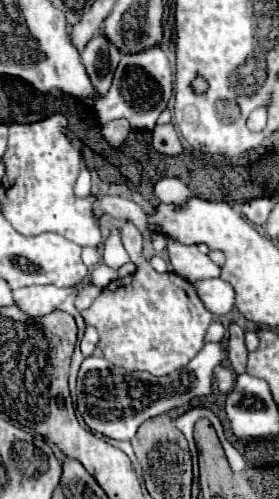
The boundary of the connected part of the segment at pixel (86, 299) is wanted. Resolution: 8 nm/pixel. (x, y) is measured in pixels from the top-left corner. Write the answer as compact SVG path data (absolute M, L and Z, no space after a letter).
M88 285L88 287L84 287L84 289L76 295L76 301L74 301L76 309L78 309L78 311L88 309L88 307L92 305L92 301L98 297L98 293L100 293L100 287L96 287L96 285Z

